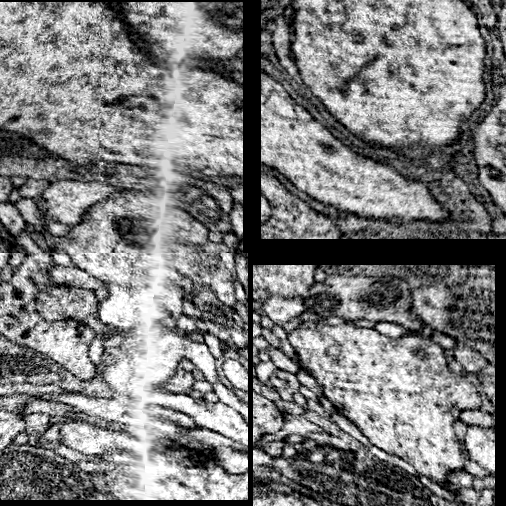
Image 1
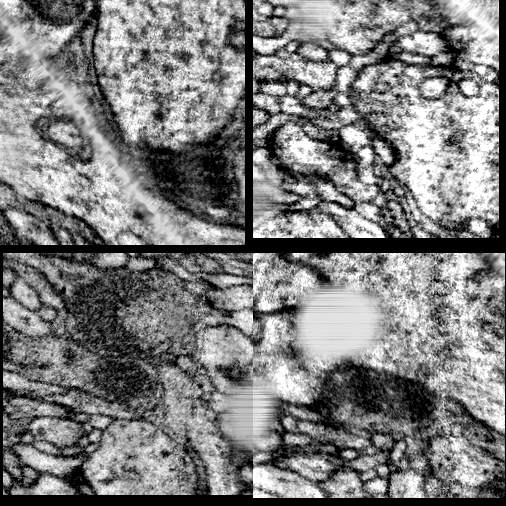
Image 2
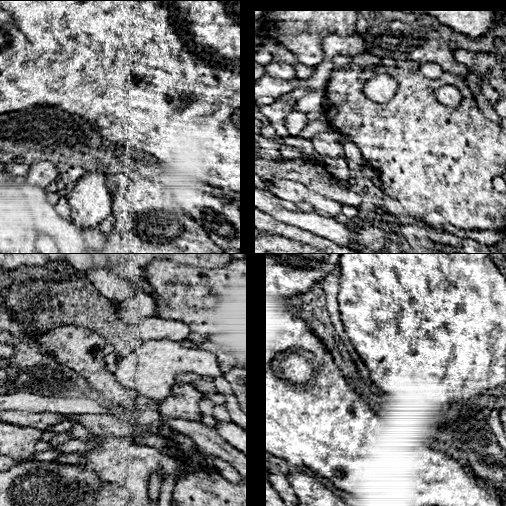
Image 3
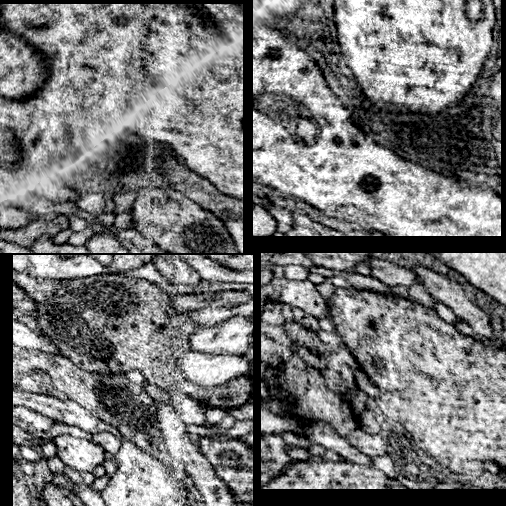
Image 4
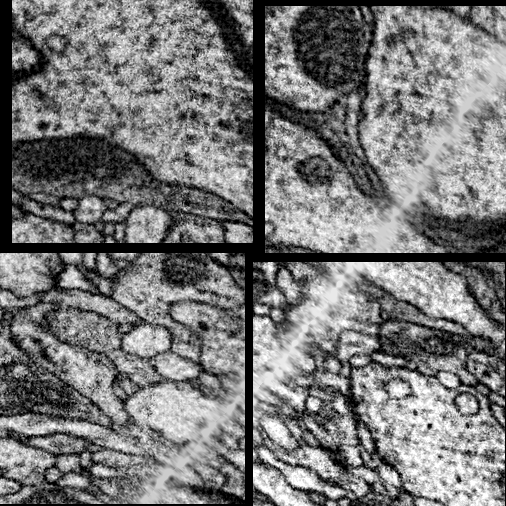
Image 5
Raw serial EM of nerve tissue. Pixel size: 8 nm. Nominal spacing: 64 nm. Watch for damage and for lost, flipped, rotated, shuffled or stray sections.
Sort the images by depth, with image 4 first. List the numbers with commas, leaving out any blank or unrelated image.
4, 2, 3, 5, 1

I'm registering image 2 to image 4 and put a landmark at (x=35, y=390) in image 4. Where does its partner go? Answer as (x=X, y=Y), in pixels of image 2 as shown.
(x=37, y=382)

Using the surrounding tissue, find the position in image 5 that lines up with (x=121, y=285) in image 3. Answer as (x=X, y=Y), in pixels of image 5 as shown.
(x=136, y=315)

